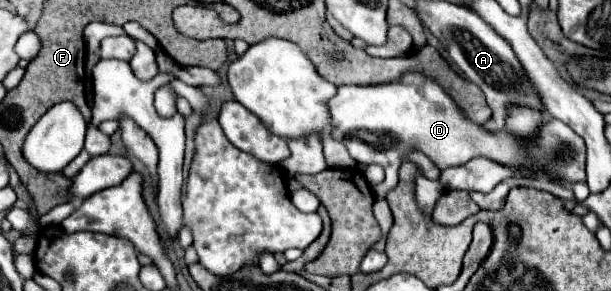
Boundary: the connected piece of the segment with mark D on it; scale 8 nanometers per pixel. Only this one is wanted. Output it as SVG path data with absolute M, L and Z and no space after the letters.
M405 73L395 83L373 87L341 85L327 105L331 111L331 137L343 143L357 163L379 163L385 169L385 181L373 189L377 199L384 199L398 184L401 157L409 149L423 151L439 169L465 165L481 155L503 165L533 165L551 179L585 181L585 143L565 123L547 123L533 141L517 141L503 131L497 135L485 133L481 125L471 123L457 109L447 93L441 93L433 79L421 73Z

